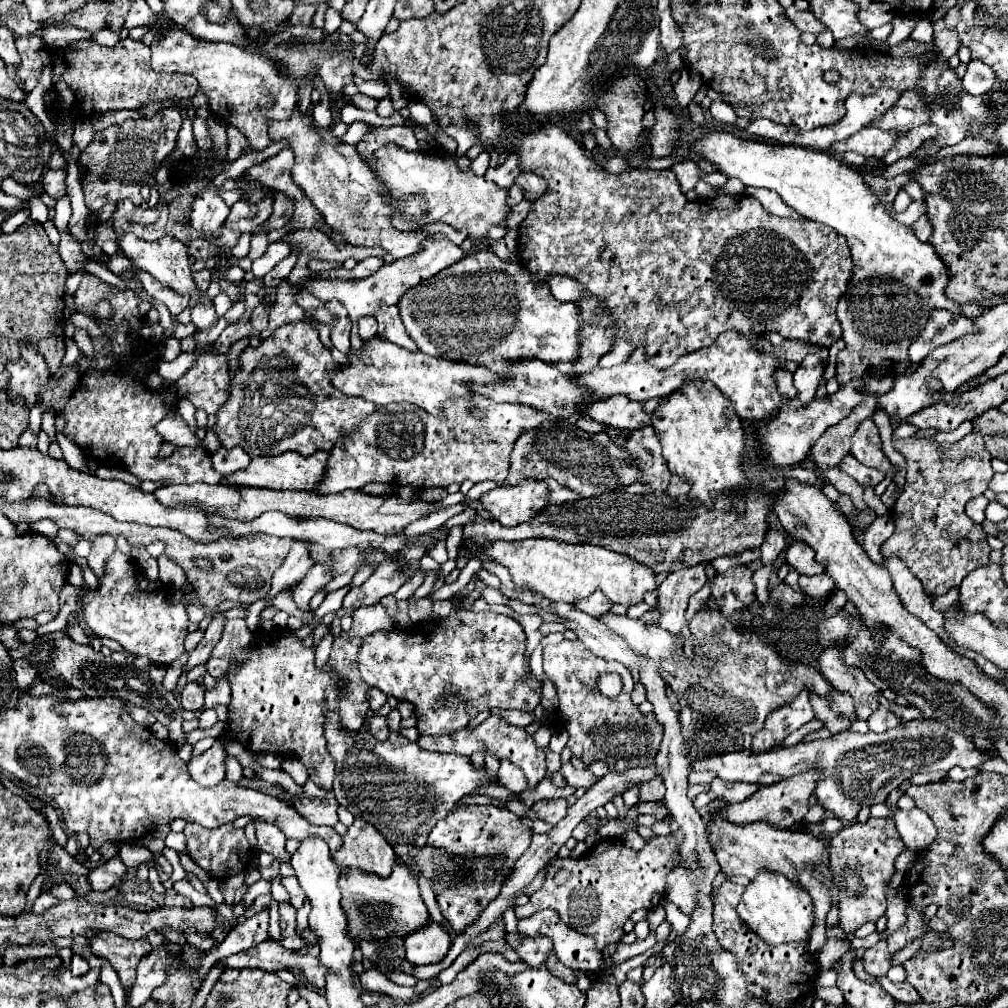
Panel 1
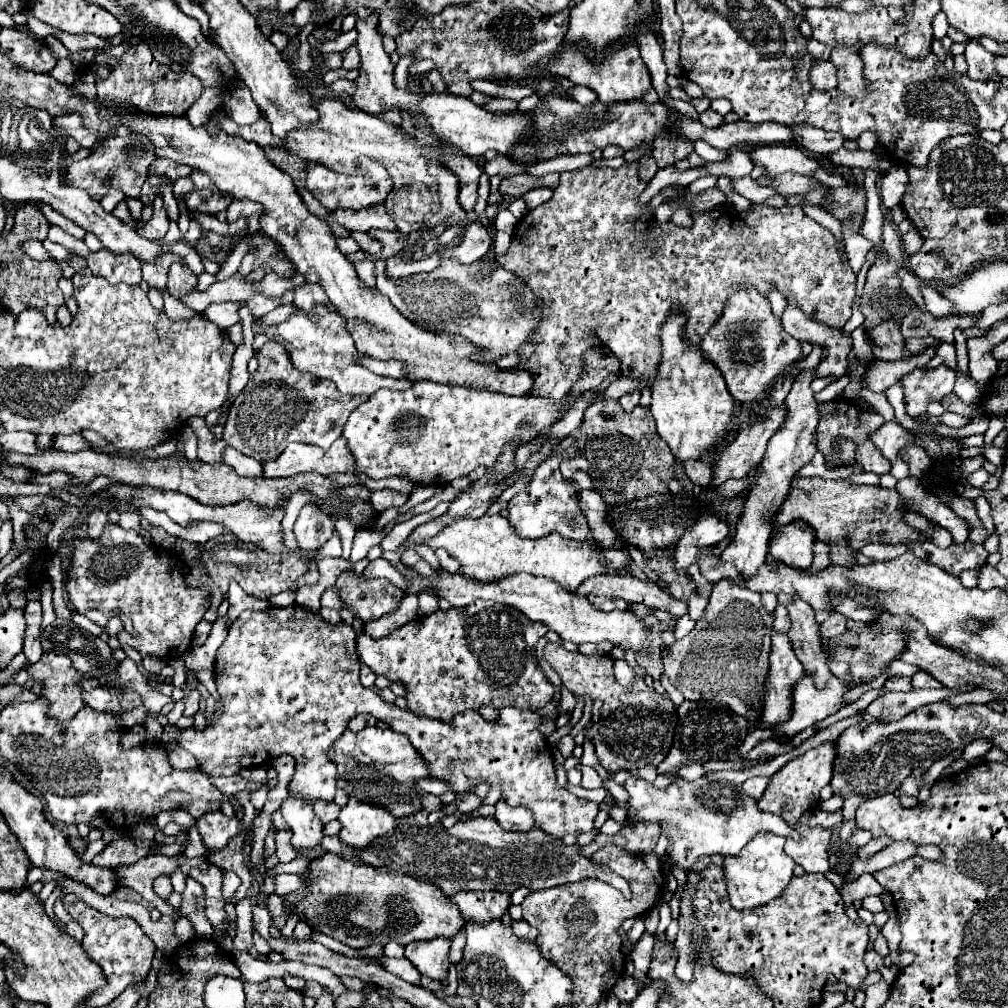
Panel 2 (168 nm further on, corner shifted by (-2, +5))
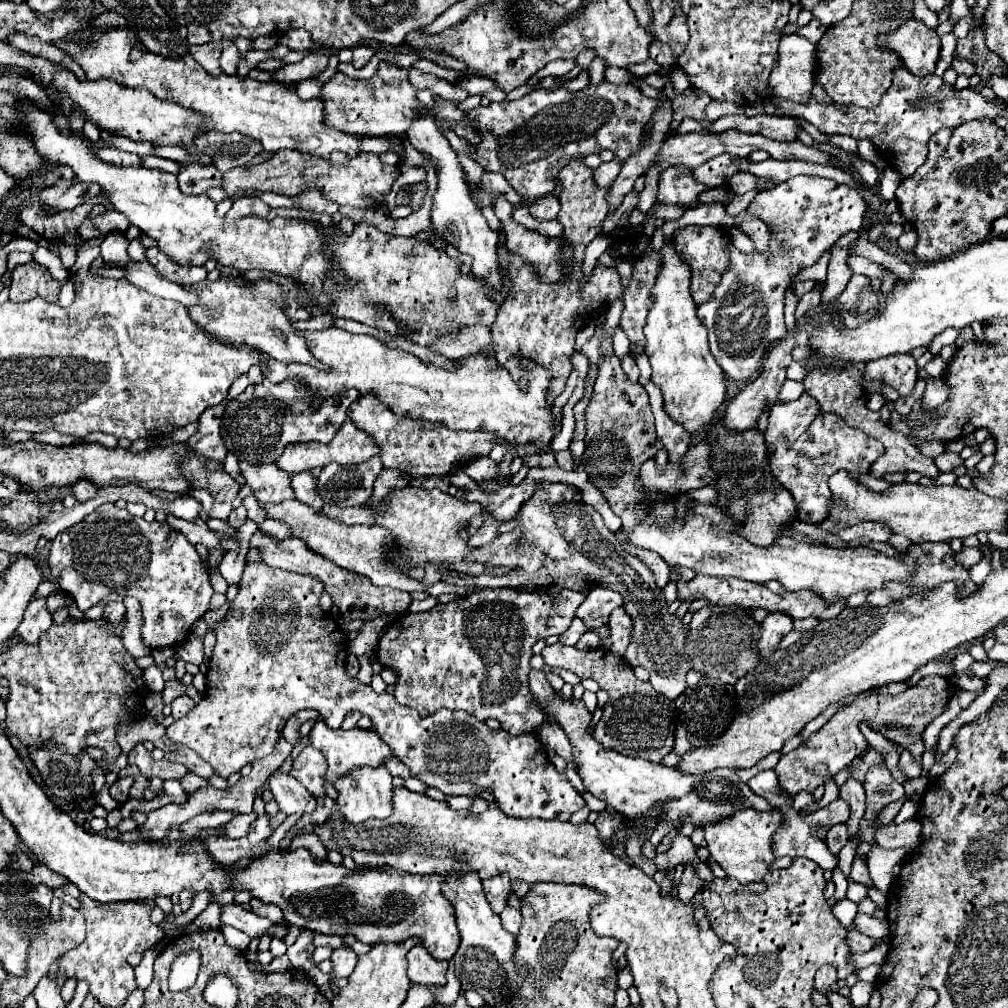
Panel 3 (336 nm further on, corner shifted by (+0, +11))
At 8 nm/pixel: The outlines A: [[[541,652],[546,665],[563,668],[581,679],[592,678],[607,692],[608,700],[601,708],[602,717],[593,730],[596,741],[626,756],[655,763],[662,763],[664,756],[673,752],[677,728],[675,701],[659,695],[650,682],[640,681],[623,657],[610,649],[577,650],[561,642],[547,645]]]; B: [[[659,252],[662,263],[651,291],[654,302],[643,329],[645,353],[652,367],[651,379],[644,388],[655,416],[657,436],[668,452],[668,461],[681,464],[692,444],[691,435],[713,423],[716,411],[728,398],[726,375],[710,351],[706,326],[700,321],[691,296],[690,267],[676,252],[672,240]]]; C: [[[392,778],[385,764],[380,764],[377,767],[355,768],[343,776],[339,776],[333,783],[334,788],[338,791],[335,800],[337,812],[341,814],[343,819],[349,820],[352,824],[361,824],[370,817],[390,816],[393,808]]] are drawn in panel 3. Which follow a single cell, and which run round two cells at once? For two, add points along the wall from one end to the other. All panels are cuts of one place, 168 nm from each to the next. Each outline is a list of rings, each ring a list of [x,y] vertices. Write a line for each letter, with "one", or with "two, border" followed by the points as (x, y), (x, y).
A: one
B: two, border (650, 379), (661, 389), (663, 409), (691, 434)
C: one

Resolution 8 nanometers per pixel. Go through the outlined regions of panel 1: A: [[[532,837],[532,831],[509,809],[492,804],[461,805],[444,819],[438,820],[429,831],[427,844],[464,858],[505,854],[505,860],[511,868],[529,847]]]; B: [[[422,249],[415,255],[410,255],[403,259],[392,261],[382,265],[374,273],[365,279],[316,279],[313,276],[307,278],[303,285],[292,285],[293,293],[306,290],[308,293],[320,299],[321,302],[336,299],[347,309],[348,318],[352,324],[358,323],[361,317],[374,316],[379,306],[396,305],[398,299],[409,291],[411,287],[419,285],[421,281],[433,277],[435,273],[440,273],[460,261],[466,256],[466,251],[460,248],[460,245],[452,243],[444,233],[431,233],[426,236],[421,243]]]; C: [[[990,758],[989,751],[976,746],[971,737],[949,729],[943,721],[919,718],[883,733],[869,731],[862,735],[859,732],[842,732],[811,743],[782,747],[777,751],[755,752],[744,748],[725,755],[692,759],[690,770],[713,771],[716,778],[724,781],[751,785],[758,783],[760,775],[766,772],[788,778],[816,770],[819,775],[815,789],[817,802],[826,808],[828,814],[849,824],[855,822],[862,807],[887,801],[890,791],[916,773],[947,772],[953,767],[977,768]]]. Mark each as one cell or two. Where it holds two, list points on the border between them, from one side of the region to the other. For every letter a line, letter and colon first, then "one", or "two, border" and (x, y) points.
A: one
B: one
C: one

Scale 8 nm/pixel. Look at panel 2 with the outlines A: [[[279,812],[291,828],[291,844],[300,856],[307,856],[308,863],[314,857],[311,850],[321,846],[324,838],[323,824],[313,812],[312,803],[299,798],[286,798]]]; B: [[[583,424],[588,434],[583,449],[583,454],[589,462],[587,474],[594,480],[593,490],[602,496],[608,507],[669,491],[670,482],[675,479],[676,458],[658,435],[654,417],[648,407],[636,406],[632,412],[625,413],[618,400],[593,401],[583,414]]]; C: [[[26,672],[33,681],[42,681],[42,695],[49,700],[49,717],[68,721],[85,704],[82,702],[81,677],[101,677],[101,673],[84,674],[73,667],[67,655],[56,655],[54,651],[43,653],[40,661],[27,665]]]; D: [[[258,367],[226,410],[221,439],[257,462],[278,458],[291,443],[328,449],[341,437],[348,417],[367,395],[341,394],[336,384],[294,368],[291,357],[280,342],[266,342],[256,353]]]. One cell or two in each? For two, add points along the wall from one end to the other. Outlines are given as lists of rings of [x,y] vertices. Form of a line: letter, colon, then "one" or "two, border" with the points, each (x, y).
A: one
B: one
C: one
D: one

